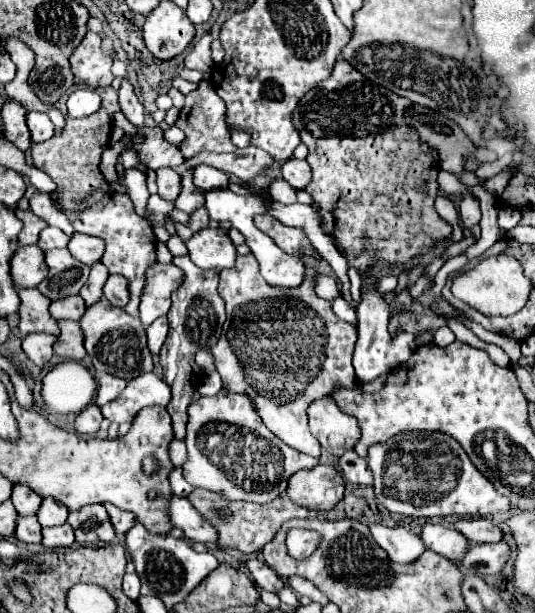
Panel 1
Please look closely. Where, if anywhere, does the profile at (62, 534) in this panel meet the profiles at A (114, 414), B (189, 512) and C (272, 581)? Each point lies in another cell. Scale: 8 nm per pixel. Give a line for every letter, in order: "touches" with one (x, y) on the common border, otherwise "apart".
A: apart
B: apart
C: apart

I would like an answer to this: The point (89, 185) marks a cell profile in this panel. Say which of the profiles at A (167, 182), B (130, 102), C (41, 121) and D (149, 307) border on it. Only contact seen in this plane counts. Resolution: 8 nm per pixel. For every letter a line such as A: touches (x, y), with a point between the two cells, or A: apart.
A: apart
B: touches (118, 101)
C: touches (44, 140)
D: apart

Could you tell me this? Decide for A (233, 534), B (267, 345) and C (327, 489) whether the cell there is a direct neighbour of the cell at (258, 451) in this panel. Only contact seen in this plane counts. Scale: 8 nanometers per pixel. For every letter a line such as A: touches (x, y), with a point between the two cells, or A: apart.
A: touches (237, 500)
B: touches (267, 426)
C: touches (296, 472)

